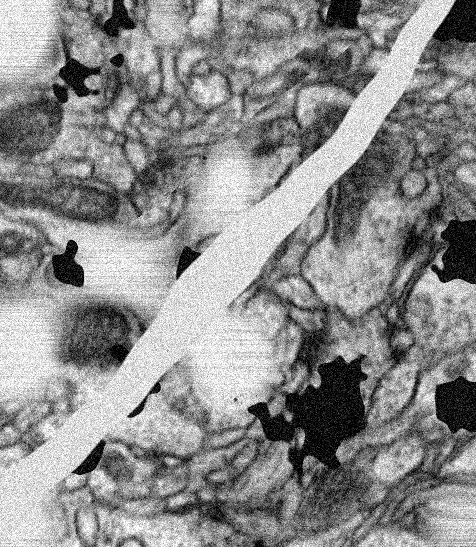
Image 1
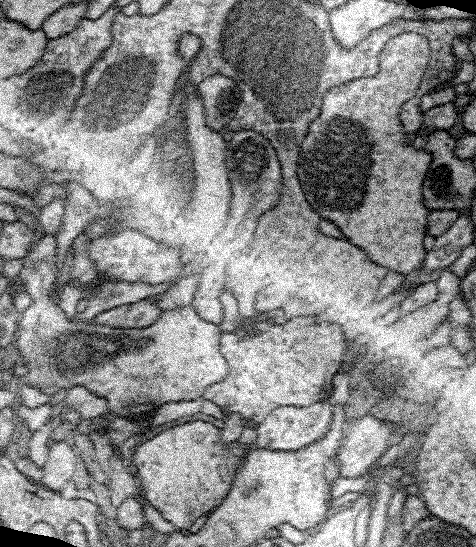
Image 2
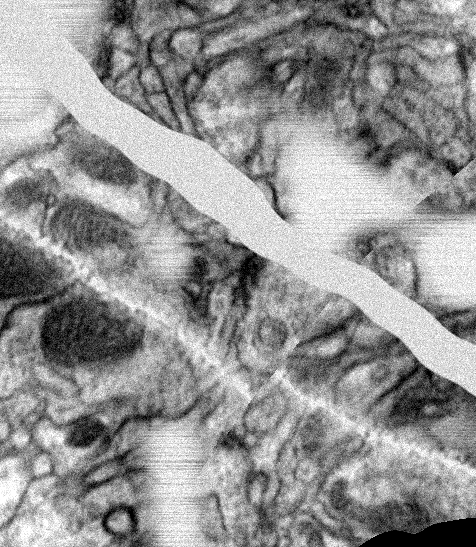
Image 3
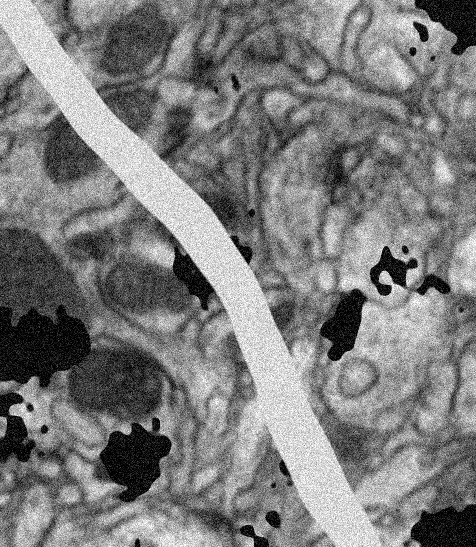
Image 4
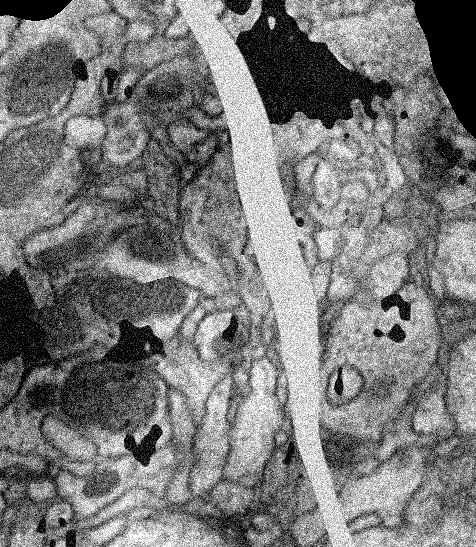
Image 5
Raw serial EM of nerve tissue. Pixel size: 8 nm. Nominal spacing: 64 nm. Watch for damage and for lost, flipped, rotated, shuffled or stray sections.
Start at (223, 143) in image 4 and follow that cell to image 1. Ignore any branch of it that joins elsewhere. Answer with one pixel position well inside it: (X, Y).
(142, 159)

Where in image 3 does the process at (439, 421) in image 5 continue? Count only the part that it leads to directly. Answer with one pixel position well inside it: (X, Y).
(397, 267)

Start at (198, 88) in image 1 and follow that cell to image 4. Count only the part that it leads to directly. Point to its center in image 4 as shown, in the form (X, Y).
(312, 69)

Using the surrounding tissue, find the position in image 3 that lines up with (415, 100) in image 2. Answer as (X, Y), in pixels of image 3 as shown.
(11, 399)

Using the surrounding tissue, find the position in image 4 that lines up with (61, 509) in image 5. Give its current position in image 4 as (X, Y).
(70, 491)

